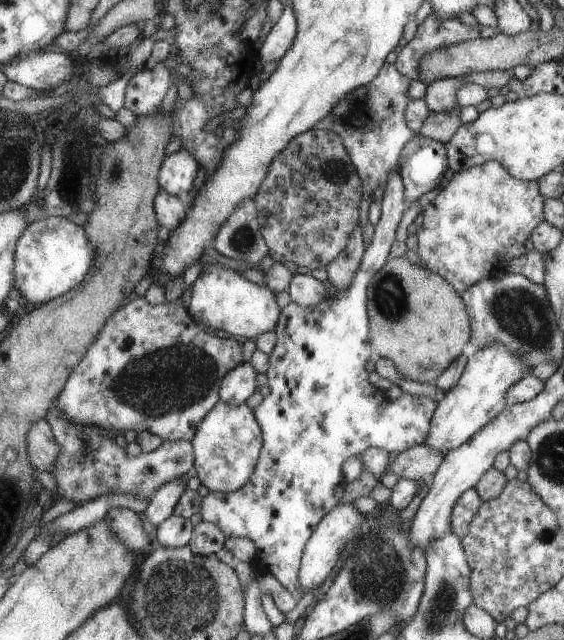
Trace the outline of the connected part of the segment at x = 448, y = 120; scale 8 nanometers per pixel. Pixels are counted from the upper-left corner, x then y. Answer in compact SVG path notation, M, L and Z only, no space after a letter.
M455 105L451 110L442 113L429 113L419 135L436 140L442 145L447 142L462 123L460 121L460 106Z

